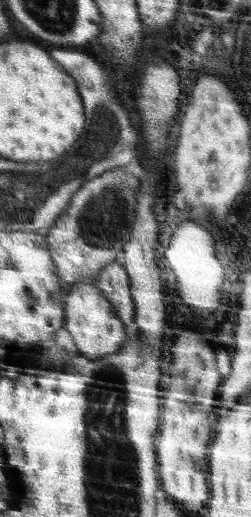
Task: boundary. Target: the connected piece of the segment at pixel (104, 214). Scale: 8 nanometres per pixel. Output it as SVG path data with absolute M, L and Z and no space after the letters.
M120 166L86 182L84 187L73 195L70 207L46 236L47 245L64 281L66 295L79 283L95 284L97 276L105 267L116 262L118 255L125 251L126 245L133 238L133 228L138 215L138 198L142 188L142 179L127 172L125 166Z

